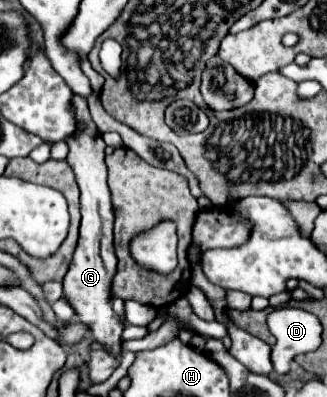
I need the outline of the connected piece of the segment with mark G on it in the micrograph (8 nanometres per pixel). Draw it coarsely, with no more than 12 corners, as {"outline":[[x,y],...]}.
{"outline":[[73,95],[65,139],[77,175],[79,245],[63,295],[97,343],[121,357],[111,309],[113,205],[105,143]]}

